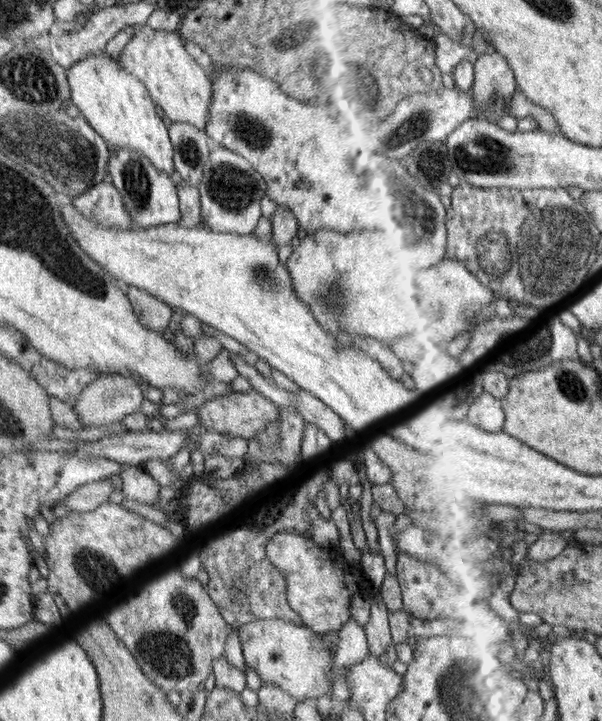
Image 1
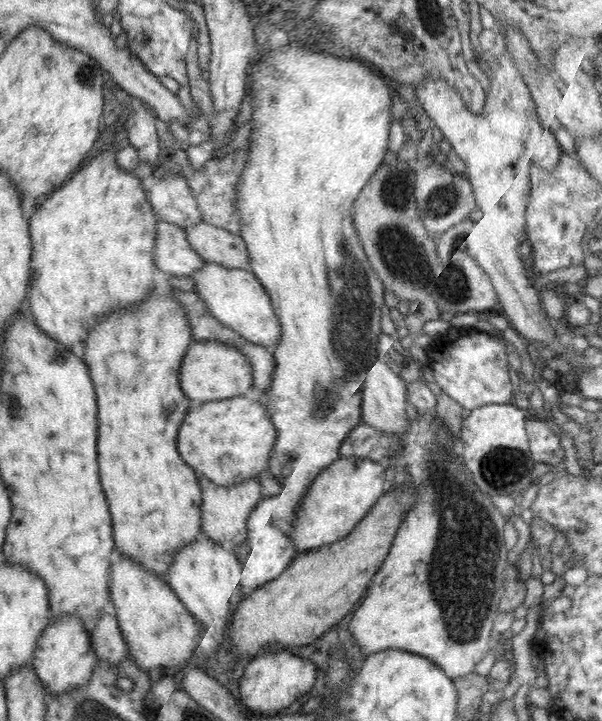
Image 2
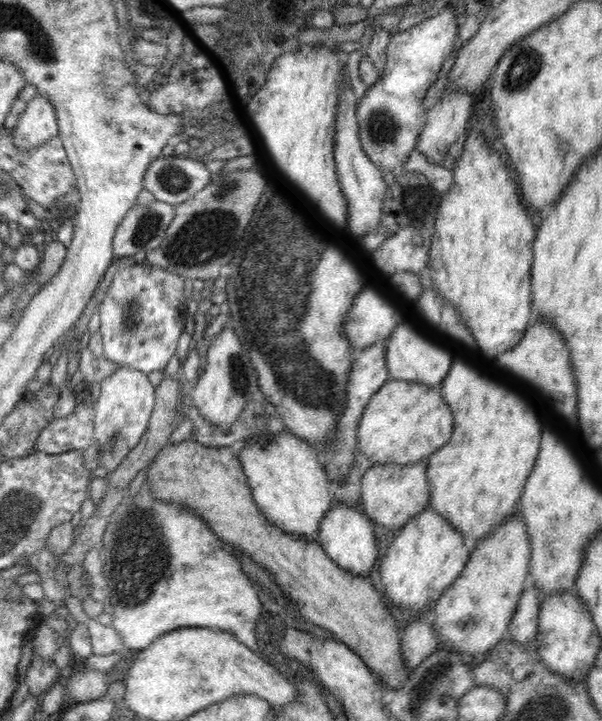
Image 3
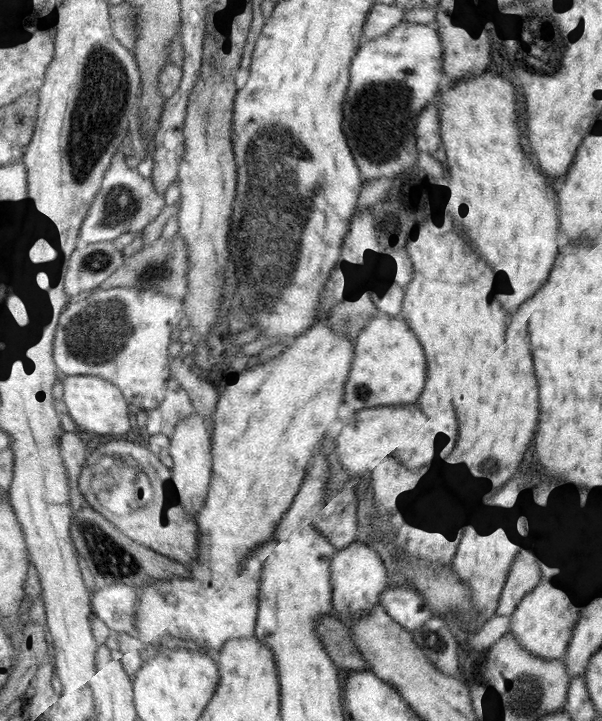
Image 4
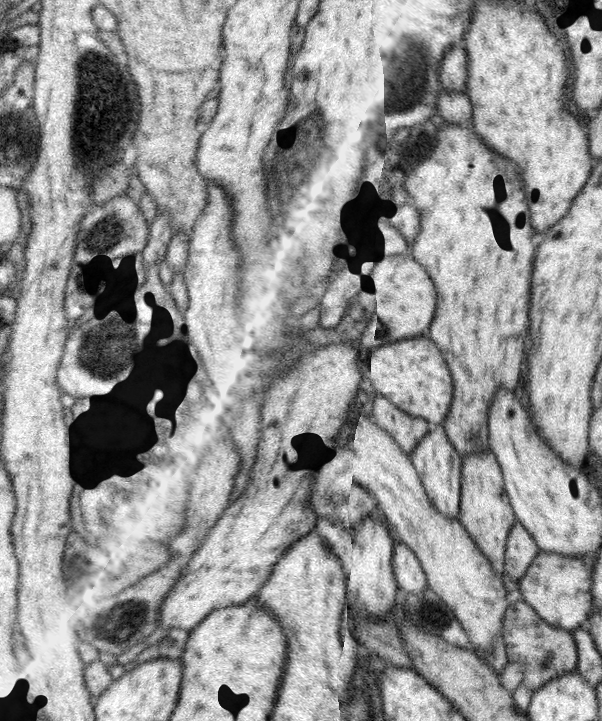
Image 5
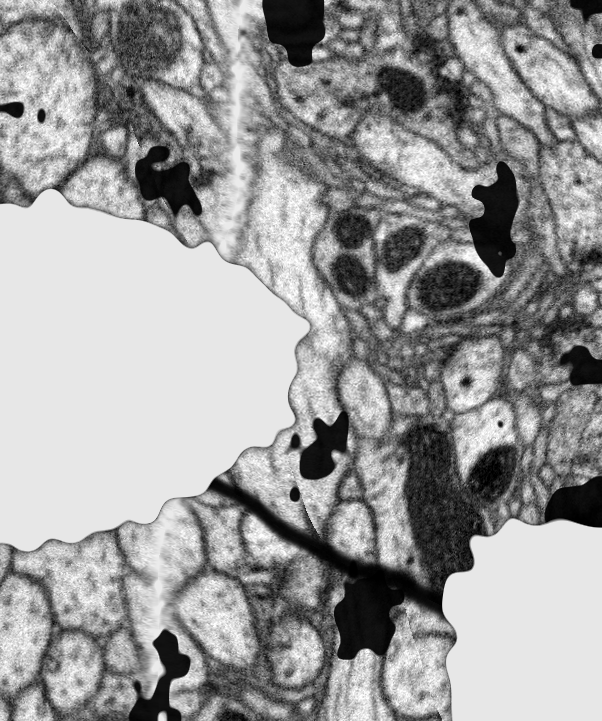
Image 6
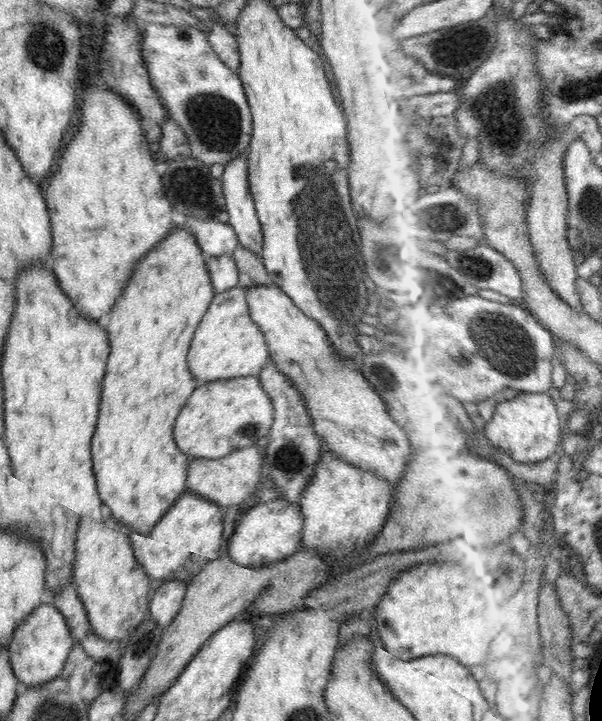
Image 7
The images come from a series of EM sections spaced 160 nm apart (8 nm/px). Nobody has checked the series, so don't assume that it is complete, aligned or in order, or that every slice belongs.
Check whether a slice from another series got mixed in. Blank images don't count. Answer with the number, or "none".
1

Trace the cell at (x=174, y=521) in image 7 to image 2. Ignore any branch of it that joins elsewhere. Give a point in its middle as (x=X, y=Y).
(x=207, y=578)

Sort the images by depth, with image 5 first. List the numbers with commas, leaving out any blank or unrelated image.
5, 4, 7, 3, 2, 6

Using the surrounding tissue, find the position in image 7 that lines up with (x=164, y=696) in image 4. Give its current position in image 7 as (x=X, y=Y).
(x=446, y=704)

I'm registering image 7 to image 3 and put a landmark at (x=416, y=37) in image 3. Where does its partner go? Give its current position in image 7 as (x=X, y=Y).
(x=179, y=30)

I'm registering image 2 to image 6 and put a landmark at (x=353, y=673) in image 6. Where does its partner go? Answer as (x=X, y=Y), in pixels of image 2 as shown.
(x=327, y=693)

